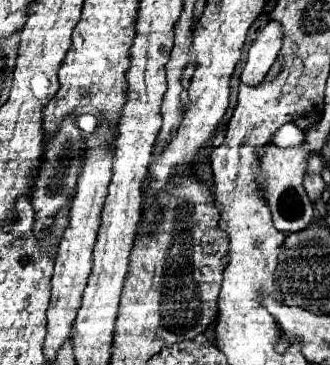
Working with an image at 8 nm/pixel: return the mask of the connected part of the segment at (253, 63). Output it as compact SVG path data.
M267 23L255 43L251 45L249 49L249 57L247 57L247 65L241 73L241 83L245 85L261 85L265 73L269 71L269 67L275 63L277 59L277 53L281 49L281 41L283 41L285 33L283 33L283 27L279 23Z

